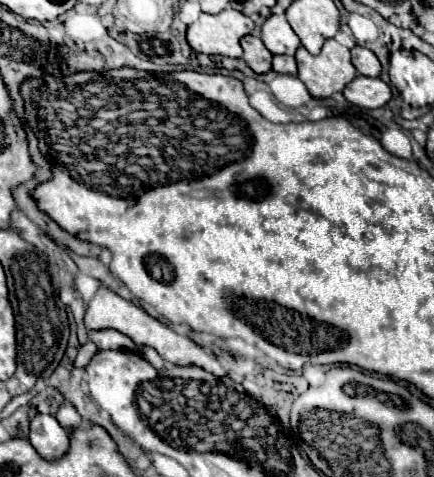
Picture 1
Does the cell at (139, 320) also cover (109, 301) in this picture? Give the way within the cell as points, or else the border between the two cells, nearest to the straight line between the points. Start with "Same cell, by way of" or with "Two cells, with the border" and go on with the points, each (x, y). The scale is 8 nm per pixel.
Same cell, by way of (124, 311)

